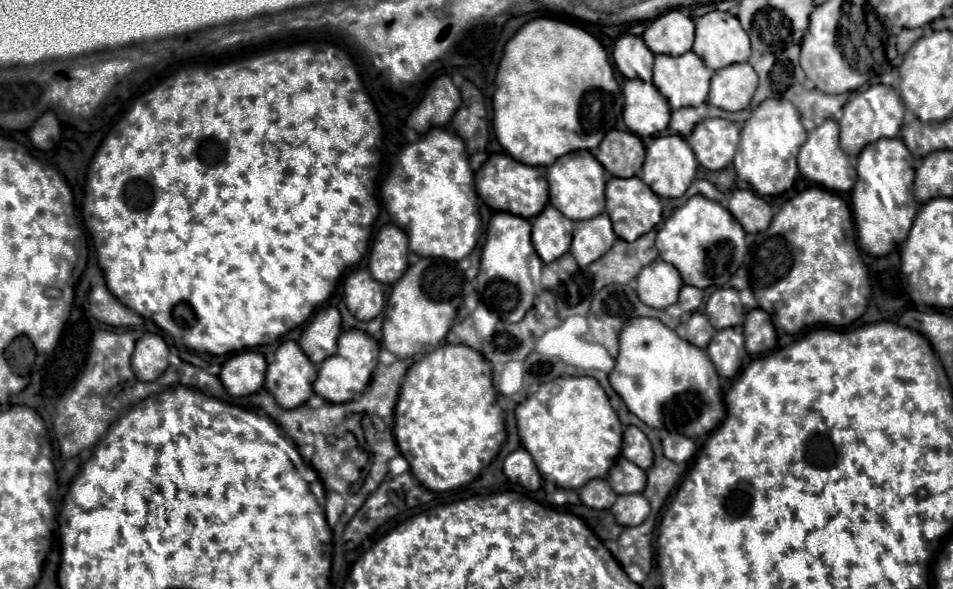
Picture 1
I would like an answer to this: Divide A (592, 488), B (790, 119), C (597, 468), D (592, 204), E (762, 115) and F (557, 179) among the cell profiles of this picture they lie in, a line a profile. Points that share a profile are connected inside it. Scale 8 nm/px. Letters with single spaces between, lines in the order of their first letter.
A
B E
C
D F

